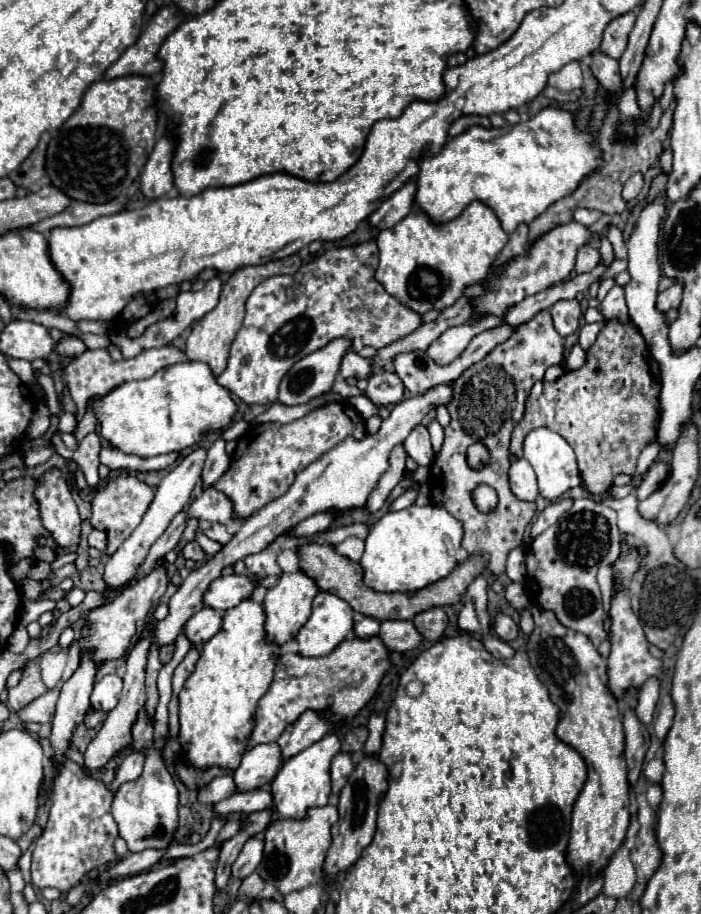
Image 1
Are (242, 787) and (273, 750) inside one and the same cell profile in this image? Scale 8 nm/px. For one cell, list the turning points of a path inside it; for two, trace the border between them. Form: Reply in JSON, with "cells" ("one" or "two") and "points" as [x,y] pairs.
{"cells":"one","points":[[270,761]]}

